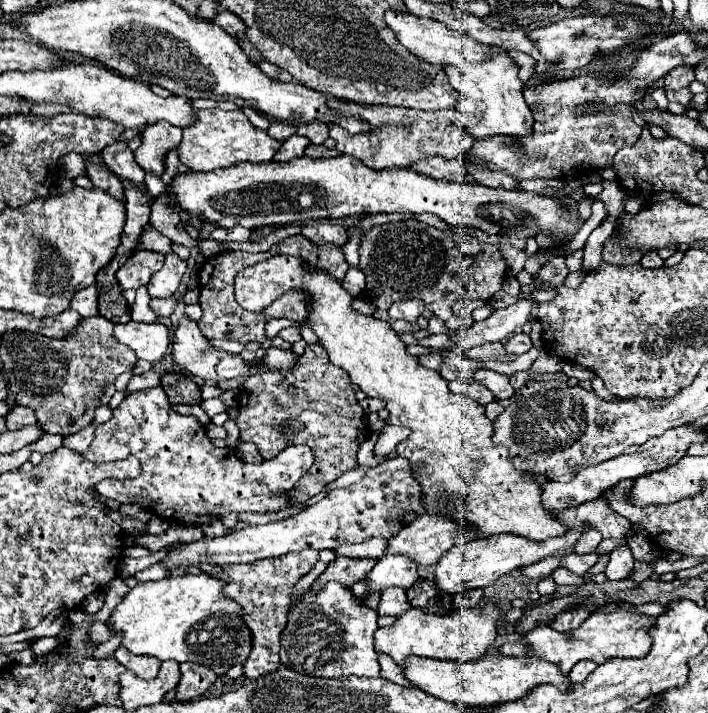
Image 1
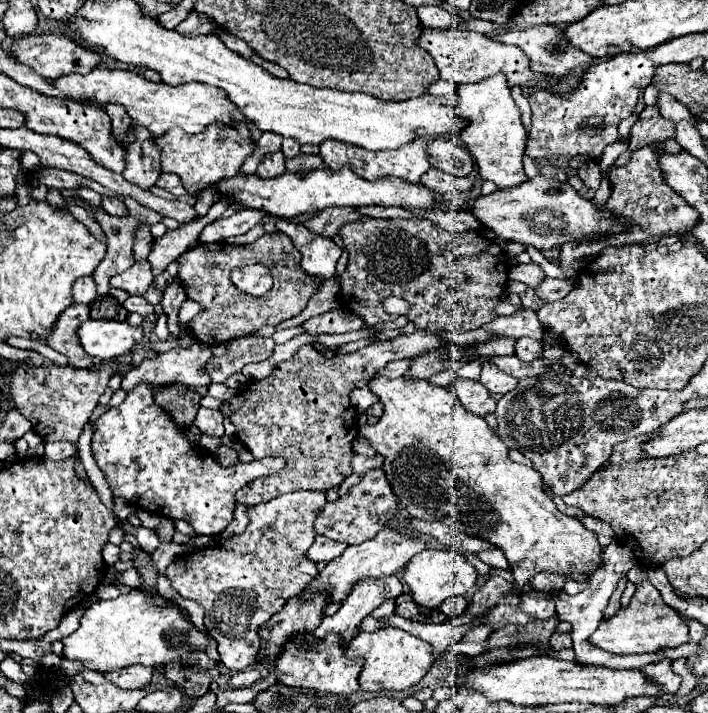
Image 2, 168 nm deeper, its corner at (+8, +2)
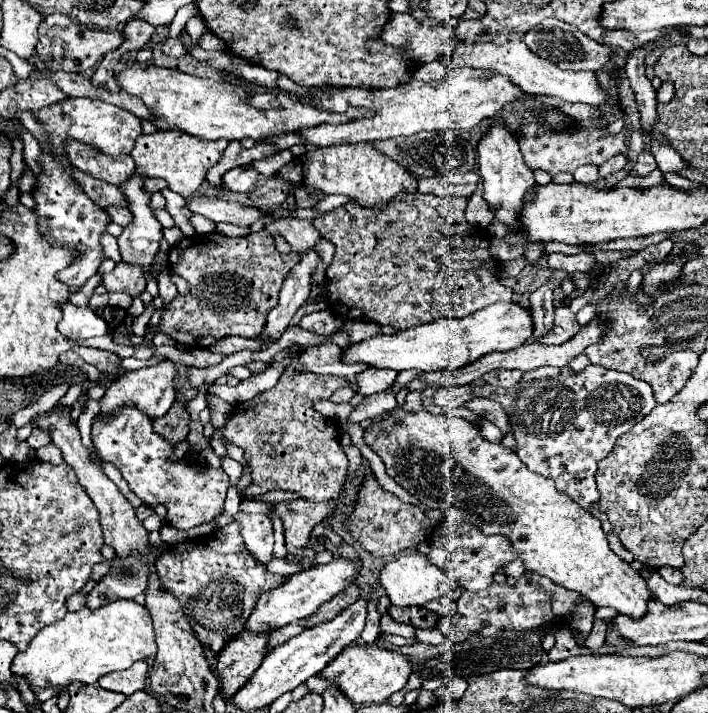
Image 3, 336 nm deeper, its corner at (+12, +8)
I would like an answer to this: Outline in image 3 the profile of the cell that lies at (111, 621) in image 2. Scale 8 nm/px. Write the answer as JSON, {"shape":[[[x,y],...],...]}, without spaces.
{"shape":[[[116,600],[98,610],[82,608],[68,612],[56,624],[42,628],[24,652],[12,660],[12,674],[28,682],[30,690],[36,688],[68,688],[72,682],[94,684],[100,676],[126,670],[136,660],[146,660],[156,654],[154,626],[146,606],[134,600]]]}

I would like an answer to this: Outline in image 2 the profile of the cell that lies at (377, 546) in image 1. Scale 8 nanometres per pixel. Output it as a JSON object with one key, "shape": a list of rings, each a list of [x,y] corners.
{"shape":[[[316,536],[314,544],[308,550],[308,558],[314,562],[330,562],[336,556],[340,556],[344,548],[346,548],[344,542],[334,542],[334,540],[328,540],[324,536]]]}

